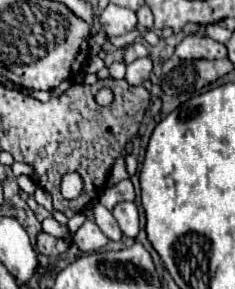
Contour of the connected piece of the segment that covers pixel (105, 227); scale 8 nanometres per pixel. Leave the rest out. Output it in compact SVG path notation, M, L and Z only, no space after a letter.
M98 204L96 210L94 210L94 222L100 226L100 230L102 230L110 240L120 240L120 238L122 238L122 232L120 232L120 226L118 226L116 218L114 218L112 212L106 210L102 204Z

